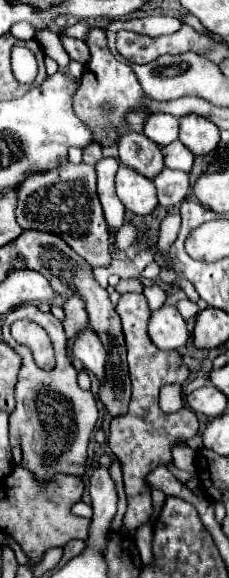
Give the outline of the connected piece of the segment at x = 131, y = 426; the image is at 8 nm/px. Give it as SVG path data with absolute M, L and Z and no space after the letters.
M125 293L115 309L121 315L121 323L123 323L133 393L131 393L131 401L129 401L129 411L125 415L117 415L111 421L107 443L109 443L111 451L115 453L115 457L119 459L121 469L123 469L123 479L125 479L125 493L127 493L129 507L123 517L123 527L129 531L131 529L135 531L139 525L147 523L151 517L151 489L145 481L147 475L157 465L167 465L173 461L171 447L179 441L187 441L187 439L195 437L199 431L199 419L187 407L183 407L175 413L163 413L159 407L161 385L183 383L189 375L189 369L177 351L161 351L149 339L147 323L149 323L151 311L147 307L145 297L141 293L139 295Z

